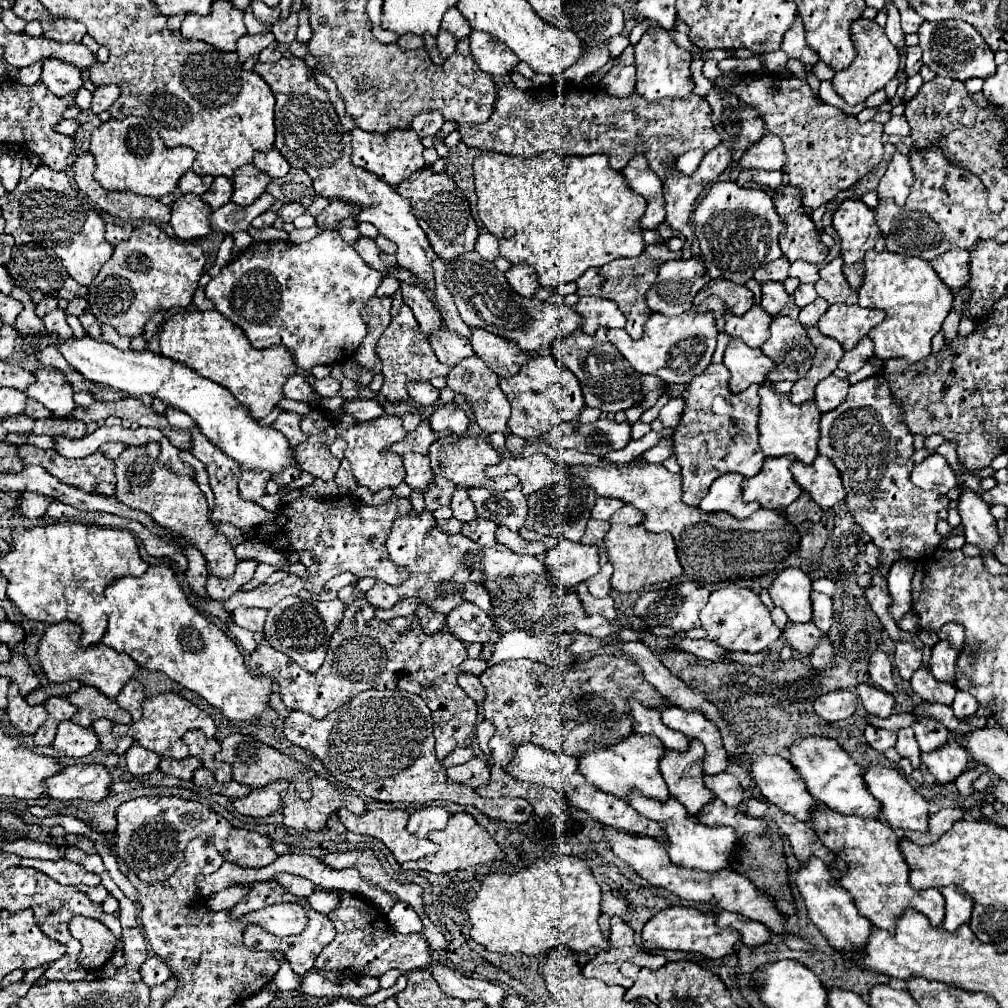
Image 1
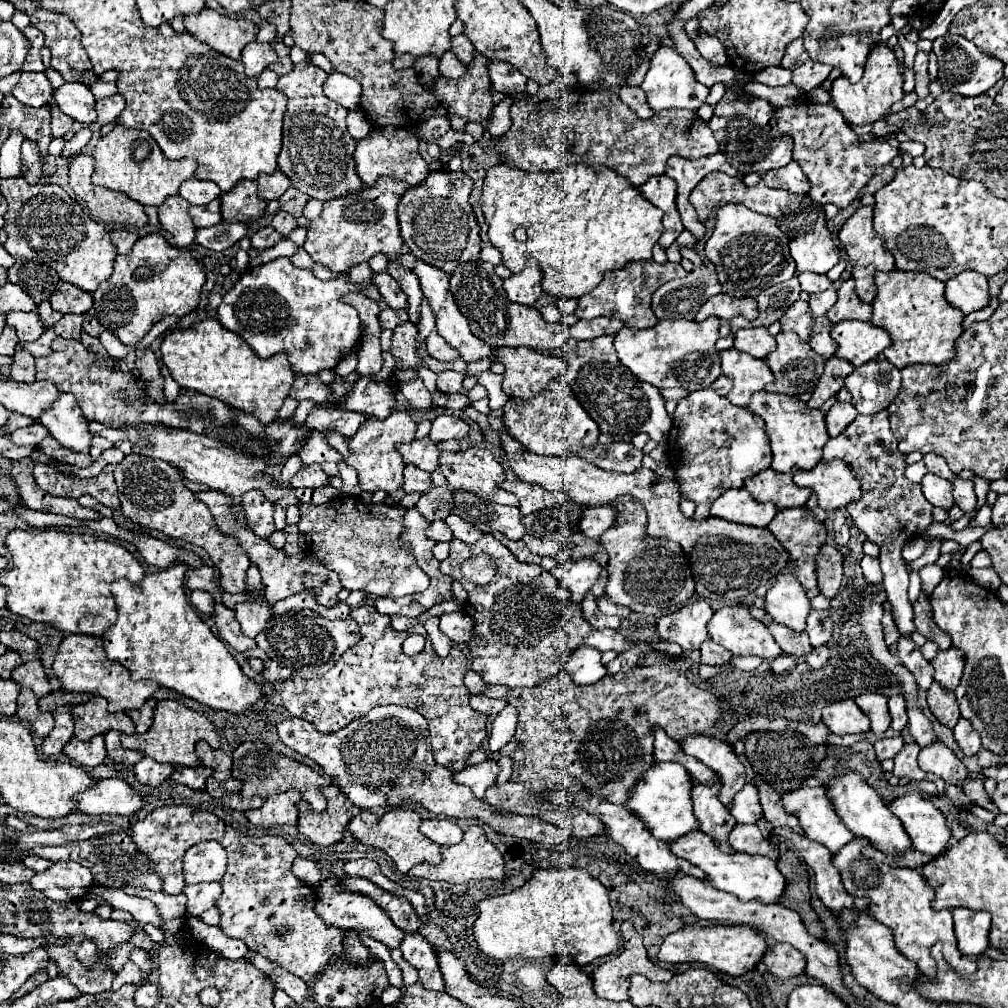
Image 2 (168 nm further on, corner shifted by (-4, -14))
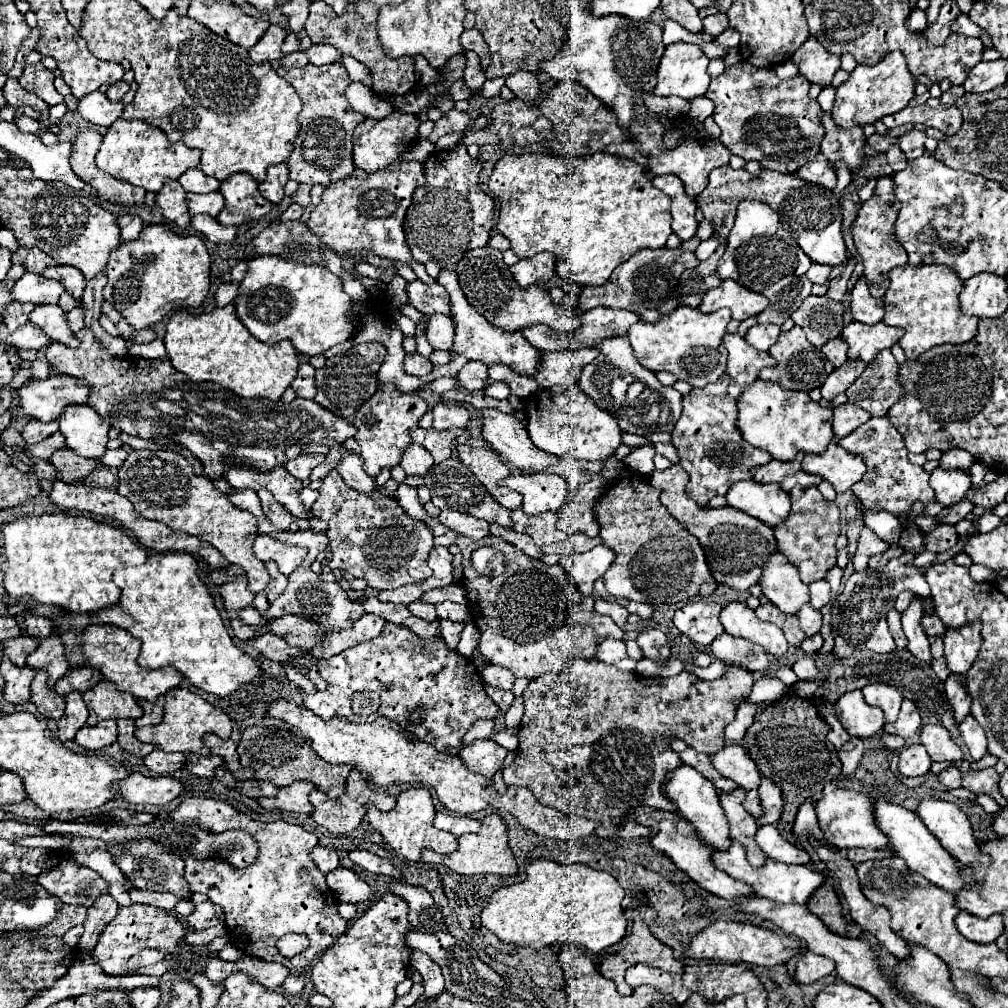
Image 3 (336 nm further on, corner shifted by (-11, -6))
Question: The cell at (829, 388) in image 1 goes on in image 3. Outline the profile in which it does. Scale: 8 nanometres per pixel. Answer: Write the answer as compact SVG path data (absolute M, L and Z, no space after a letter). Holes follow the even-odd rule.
M842 404L842 406L836 406L834 408L834 422L832 422L832 428L834 428L834 434L836 438L844 438L848 436L850 432L854 432L858 426L862 426L864 422L868 422L872 416L860 408L856 408L854 404Z

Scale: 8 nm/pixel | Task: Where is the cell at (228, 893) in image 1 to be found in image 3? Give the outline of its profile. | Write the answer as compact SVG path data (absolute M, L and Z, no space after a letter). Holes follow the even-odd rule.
M206 900L202 904L198 904L194 908L194 912L186 918L188 924L194 928L194 930L206 930L210 926L216 926L216 924L224 924L224 912L220 910L220 906L216 906L214 902Z

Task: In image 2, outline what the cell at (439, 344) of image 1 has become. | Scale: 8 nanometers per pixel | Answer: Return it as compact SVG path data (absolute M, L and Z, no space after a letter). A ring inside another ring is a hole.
M435 330L427 336L427 352L431 358L439 360L439 362L455 362L461 360L461 356L457 354L457 350L453 350Z

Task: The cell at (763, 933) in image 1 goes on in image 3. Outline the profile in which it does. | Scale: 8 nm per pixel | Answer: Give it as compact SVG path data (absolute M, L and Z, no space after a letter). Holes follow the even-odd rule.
M806 952L800 956L800 962L798 962L798 968L796 968L796 978L800 984L812 984L828 974L834 972L834 962L830 958L824 958L824 956L816 956L814 952Z

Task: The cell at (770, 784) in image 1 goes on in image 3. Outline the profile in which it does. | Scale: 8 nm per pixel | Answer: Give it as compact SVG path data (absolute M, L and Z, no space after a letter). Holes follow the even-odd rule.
M836 788L832 792L824 792L824 796L818 800L816 804L816 812L818 812L818 822L820 822L820 830L824 832L826 840L836 846L836 848L872 848L872 850L886 850L892 848L888 842L888 836L884 836L884 832L880 832L880 828L876 826L876 818L874 818L874 802L856 790L846 790L846 788Z

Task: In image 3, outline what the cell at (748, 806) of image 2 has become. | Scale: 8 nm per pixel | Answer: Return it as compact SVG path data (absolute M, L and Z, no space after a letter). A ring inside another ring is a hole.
M762 778L760 798L762 798L762 806L764 806L764 812L766 812L766 814L764 814L764 818L760 818L758 822L760 822L760 824L776 824L776 822L780 820L782 806L784 806L780 788L778 788L772 780Z

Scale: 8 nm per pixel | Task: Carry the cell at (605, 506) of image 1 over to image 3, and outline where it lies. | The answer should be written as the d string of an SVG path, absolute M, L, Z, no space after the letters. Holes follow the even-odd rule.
M600 474L588 478L582 476L576 486L572 486L568 500L558 510L558 530L568 534L582 532L590 538L598 536L598 522L594 518L594 502L604 494L606 482Z

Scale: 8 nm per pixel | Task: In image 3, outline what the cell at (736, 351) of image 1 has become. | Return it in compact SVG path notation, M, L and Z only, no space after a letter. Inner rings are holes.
M726 334L722 344L728 350L726 374L730 376L728 394L732 398L738 398L742 390L758 378L762 368L774 366L774 358L770 358L768 352L758 352L740 334Z

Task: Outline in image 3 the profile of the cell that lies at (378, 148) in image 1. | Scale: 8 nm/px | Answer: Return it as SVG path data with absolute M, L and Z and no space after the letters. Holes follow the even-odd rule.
M394 110L390 116L382 120L366 118L362 124L356 126L354 138L352 138L352 158L356 168L362 168L364 172L376 172L388 168L394 160L398 160L400 152L408 150L414 142L418 142L418 126L420 118L414 114L402 114Z

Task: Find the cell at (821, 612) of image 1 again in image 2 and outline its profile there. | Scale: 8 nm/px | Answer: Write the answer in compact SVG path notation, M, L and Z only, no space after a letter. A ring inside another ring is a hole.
M811 610L809 618L807 618L805 632L809 634L811 646L827 644L833 636L833 622L829 616L829 610Z

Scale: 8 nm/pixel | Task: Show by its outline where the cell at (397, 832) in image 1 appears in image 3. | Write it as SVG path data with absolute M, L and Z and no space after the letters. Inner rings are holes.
M410 788L398 796L396 806L390 812L380 812L376 806L368 806L366 820L384 836L384 840L406 860L418 860L422 848L432 848L438 854L452 854L458 848L458 840L448 834L440 832L432 826L436 816L432 796L426 788Z

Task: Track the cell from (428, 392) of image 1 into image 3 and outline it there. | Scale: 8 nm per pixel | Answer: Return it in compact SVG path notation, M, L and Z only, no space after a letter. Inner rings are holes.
M406 354L404 358L404 370L406 374L412 374L412 376L426 376L430 370L432 370L432 362L420 354Z

